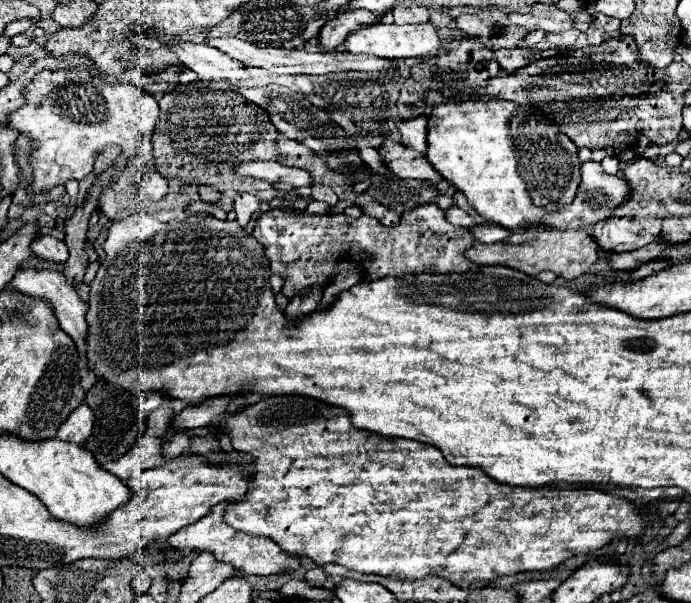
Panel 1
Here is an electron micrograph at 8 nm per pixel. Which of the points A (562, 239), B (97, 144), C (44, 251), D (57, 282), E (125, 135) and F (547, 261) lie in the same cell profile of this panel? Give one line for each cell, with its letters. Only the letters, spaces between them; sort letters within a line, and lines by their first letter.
A F
B E
C
D

